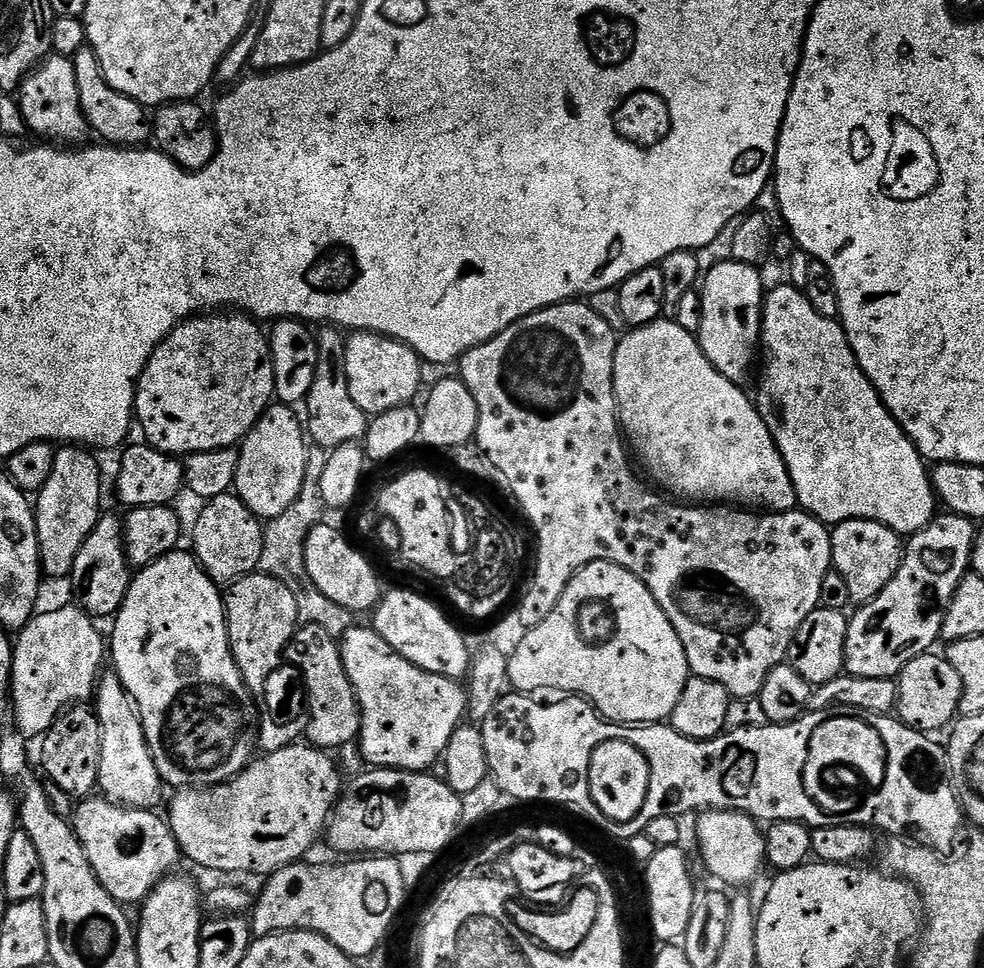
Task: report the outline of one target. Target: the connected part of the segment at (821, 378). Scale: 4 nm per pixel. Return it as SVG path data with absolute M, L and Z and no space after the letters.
M785 282L781 288L776 288L767 293L764 298L764 327L762 329L762 364L764 360L764 385L761 386L760 400L758 396L758 407L761 416L772 431L774 442L790 470L790 478L794 482L796 499L803 511L810 512L824 521L829 526L835 526L847 520L877 520L888 528L901 534L911 534L922 530L929 522L938 515L938 497L936 489L933 488L929 465L926 463L916 444L905 433L903 426L892 417L891 410L884 405L877 388L868 381L868 376L861 370L860 363L856 361L855 354L848 341L843 327L836 320L826 318L810 306L807 296L801 289Z

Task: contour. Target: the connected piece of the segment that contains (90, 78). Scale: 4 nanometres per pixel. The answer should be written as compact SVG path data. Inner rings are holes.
M85 46L74 57L74 74L78 78L78 98L88 119L88 127L96 132L101 141L108 146L144 146L153 139L152 120L149 109L134 102L134 98L126 98L126 94L118 94L104 81L102 66L98 62L98 54L90 46Z

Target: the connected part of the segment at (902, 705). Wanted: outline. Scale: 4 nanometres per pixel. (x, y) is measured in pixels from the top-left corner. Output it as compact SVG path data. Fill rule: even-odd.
M925 654L914 658L898 677L898 716L910 728L925 734L936 734L939 728L947 729L957 719L960 699L964 693L958 670L943 655Z

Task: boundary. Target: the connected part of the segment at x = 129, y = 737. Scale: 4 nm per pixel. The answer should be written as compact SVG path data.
M115 671L101 675L94 693L96 717L102 726L102 766L99 791L109 800L115 800L129 808L155 809L160 800L162 781L154 766L152 751L146 740L140 711L132 701L132 695L124 689Z

